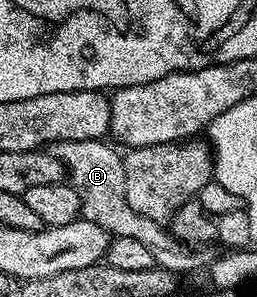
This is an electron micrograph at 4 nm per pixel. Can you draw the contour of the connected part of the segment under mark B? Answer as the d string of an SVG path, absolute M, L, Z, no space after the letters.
M98 138L57 142L51 147L50 153L63 164L67 181L74 188L74 192L78 192L80 218L90 224L98 224L98 228L102 228L112 238L130 236L134 240L139 240L148 249L150 256L154 256L159 269L187 276L191 270L203 271L211 266L218 257L217 251L208 250L212 248L192 250L196 248L170 232L167 225L150 220L134 212L134 208L130 208L130 200L126 200L124 187L124 160L121 151L118 152L115 148L117 149L111 141Z

